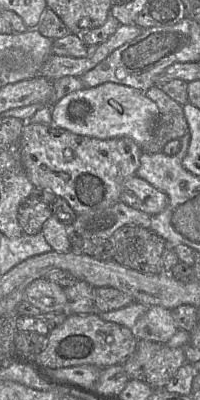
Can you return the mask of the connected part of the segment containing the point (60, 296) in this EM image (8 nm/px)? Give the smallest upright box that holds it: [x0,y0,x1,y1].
[24,277,67,313]

